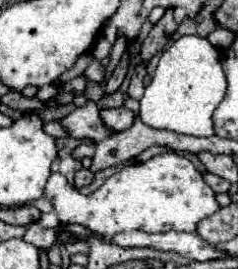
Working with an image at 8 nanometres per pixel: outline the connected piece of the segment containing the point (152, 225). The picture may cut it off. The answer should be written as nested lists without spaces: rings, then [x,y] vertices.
[[[164,152],[144,164],[132,162],[124,166],[90,196],[80,194],[62,174],[52,174],[46,182],[44,196],[52,202],[60,222],[86,226],[94,234],[106,238],[130,230],[144,230],[150,234],[168,230],[196,232],[198,222],[220,208],[212,188],[202,180],[202,174],[188,158],[176,152]]]

